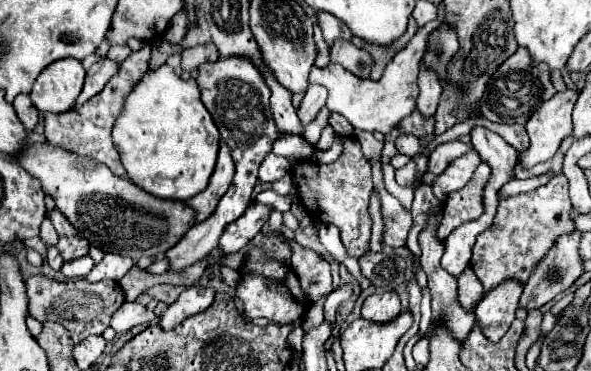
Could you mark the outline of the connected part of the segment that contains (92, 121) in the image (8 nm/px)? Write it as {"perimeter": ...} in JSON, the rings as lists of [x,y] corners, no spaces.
{"perimeter":[[[141,41],[141,49],[131,53],[121,63],[121,69],[115,75],[115,79],[111,79],[111,83],[107,83],[105,89],[99,95],[95,95],[83,107],[77,107],[77,109],[59,113],[59,115],[47,113],[45,115],[45,137],[47,137],[47,141],[55,143],[55,145],[59,145],[67,151],[73,151],[77,155],[85,155],[85,157],[91,157],[99,163],[105,163],[115,175],[125,175],[119,153],[115,151],[115,143],[111,139],[111,131],[113,131],[115,119],[123,113],[123,103],[125,103],[127,95],[133,91],[135,83],[145,75],[147,65],[149,65],[149,57],[151,57],[151,47],[149,47],[147,41]]]}

